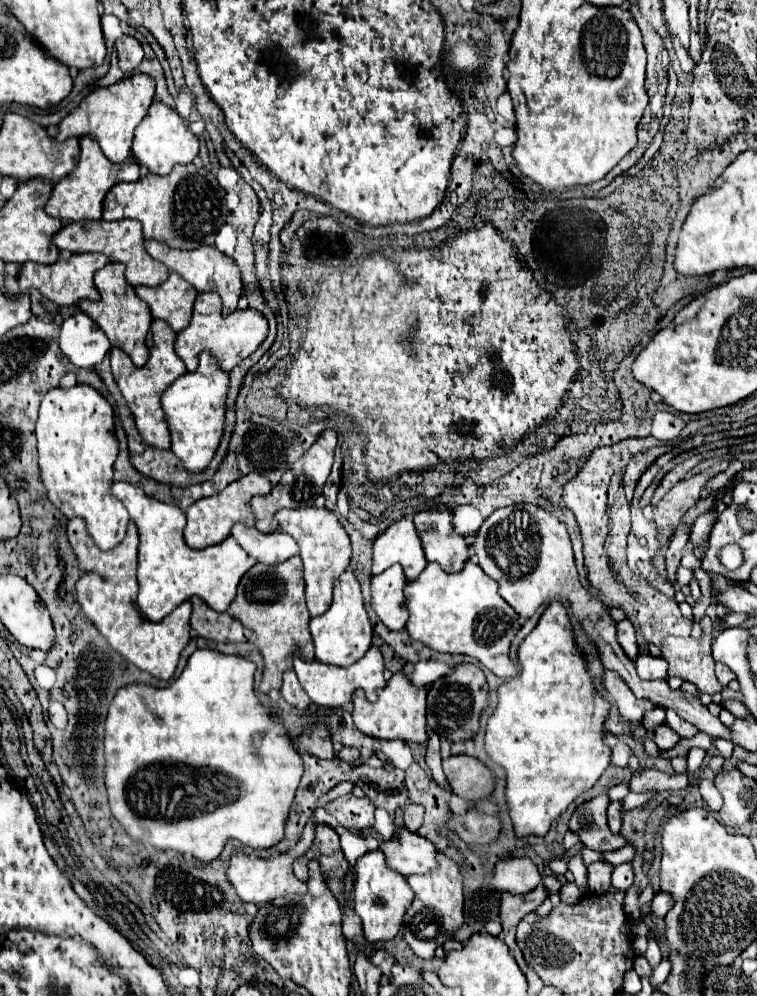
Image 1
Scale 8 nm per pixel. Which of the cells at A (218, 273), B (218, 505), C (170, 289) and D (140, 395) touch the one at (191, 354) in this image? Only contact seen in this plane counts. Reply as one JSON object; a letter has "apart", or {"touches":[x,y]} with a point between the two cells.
{"A":{"touches":[221,301]},"B":"apart","C":{"touches":[191,314]},"D":{"touches":[177,353]}}

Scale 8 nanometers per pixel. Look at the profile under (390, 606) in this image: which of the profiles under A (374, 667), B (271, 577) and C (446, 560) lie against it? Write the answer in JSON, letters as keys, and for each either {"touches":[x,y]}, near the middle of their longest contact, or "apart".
{"A":"apart","B":"apart","C":"apart"}

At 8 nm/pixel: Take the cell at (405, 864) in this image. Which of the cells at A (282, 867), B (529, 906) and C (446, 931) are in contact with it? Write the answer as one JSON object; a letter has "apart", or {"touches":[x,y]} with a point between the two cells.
{"A":"apart","B":"apart","C":{"touches":[429,870]}}

